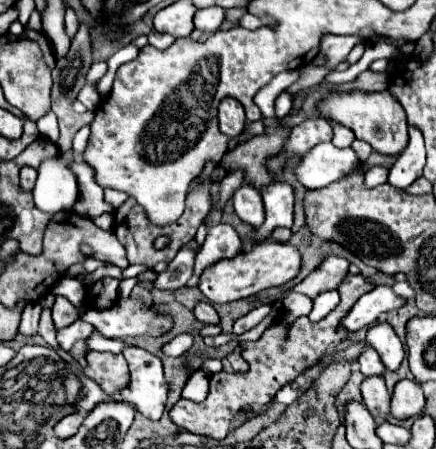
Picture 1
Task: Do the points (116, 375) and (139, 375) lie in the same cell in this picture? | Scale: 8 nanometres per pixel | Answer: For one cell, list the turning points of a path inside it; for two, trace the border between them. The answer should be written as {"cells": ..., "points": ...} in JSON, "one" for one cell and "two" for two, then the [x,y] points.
{"cells":"two","points":[[92,380],[97,382],[104,392],[110,394],[121,389],[121,387],[126,387],[129,384],[129,368],[122,353]]}

